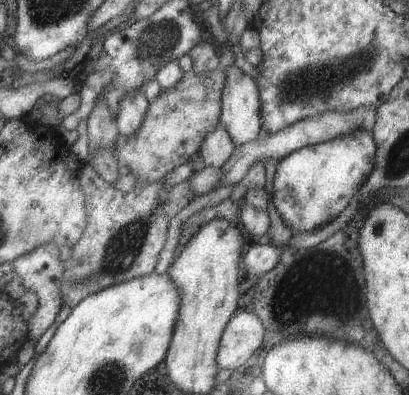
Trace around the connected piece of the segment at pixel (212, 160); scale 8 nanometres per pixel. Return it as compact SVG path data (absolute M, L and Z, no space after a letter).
M219 123L213 130L205 134L198 154L204 166L218 169L229 156L232 156L234 148L235 145L231 142L229 134L225 132L223 126Z

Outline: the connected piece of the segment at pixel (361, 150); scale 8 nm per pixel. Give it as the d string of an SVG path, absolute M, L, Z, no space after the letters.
M357 128L349 134L341 134L341 136L335 136L335 138L326 142L314 146L305 146L291 152L287 157L279 160L277 166L275 166L273 191L269 195L271 212L279 214L283 224L291 229L296 238L301 231L308 232L327 224L341 210L351 205L351 202L355 199L356 193L373 169L375 150L377 148L375 148L371 132Z

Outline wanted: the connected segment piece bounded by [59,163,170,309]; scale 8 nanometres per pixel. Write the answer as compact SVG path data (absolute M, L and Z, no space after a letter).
M84 164L78 176L87 220L81 238L70 247L71 257L63 263L63 280L59 286L63 307L70 309L107 286L152 274L164 246L170 220L161 210L161 200L169 192L169 188L163 185L163 177L123 194L104 182L89 164Z

